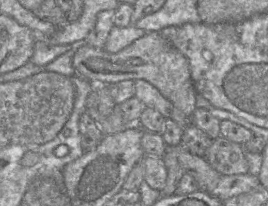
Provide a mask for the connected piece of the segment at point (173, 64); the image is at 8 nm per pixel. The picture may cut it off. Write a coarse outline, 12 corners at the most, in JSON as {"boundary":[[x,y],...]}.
{"boundary":[[159,32],[109,53],[85,43],[75,74],[93,85],[145,80],[192,117],[187,58]]}

